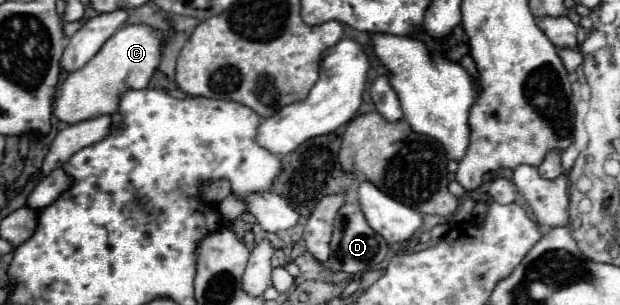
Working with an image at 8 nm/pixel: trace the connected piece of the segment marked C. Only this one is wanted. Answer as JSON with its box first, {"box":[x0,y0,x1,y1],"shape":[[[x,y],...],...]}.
{"box":[53,23,163,125],"shape":[[[137,23],[121,27],[83,69],[73,71],[63,79],[53,109],[57,119],[75,125],[99,115],[115,113],[119,95],[123,91],[145,89],[149,85],[149,79],[161,61],[161,43],[163,33],[159,29],[153,29],[151,25]]]}

